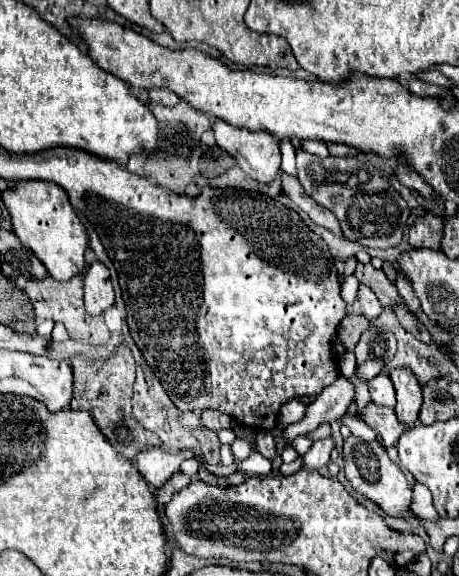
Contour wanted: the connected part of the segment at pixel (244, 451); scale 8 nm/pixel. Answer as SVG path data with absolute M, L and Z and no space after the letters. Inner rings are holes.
M236 439L230 447L232 447L232 453L234 453L234 461L236 463L238 461L244 461L254 451L254 447L248 441L242 441L242 439Z

